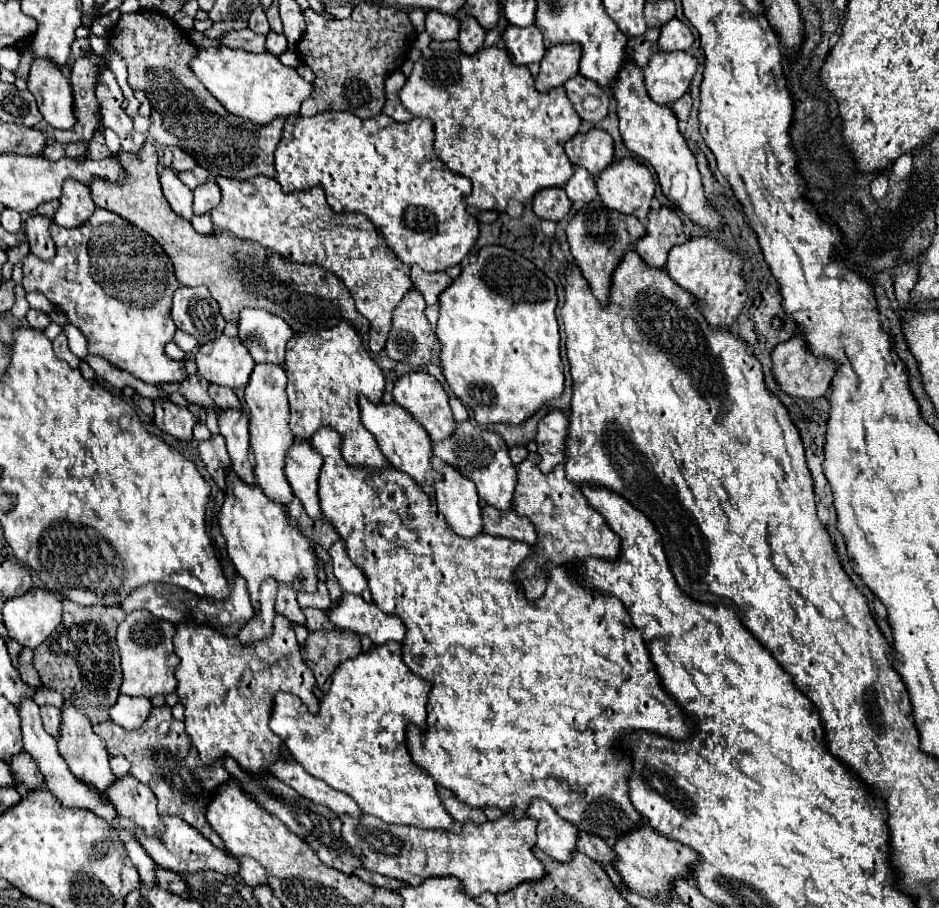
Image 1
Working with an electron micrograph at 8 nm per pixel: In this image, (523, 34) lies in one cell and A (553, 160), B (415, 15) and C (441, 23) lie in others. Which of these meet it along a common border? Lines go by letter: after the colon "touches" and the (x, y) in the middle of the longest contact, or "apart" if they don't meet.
A: touches (510, 59)
B: apart
C: apart

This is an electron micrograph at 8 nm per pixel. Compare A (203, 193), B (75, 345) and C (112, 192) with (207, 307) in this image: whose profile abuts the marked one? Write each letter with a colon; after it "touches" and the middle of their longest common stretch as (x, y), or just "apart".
A: apart
B: apart
C: touches (211, 295)

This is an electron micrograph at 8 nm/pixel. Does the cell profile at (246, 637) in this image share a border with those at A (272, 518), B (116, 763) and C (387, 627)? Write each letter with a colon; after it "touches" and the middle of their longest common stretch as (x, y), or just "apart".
A: touches (259, 591)
B: apart
C: apart

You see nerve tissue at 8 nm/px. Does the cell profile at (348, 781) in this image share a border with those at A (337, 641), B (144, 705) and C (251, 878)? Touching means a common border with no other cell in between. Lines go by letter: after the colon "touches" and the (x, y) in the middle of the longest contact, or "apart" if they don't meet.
A: touches (336, 668)
B: apart
C: apart

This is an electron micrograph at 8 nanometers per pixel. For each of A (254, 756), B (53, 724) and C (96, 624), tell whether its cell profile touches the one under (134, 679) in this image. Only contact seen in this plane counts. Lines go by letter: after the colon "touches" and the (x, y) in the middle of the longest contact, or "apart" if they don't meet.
A: touches (176, 656)
B: apart
C: touches (119, 654)

